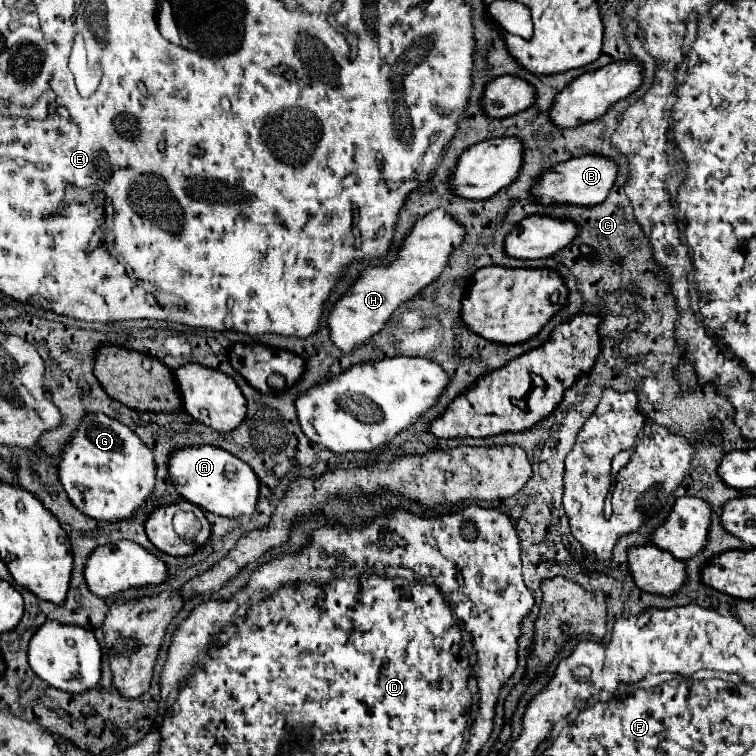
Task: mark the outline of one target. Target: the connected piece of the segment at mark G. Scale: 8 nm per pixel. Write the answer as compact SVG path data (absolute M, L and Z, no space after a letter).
M89 414L63 452L59 480L69 500L83 514L99 522L119 522L133 516L149 500L157 484L157 466L153 452L145 448L131 428L105 414Z

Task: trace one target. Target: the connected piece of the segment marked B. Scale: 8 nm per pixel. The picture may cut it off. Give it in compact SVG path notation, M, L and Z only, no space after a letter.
M585 154L573 160L567 160L565 164L557 164L541 180L533 186L535 200L543 204L581 204L581 206L595 206L605 200L605 196L611 192L615 180L617 180L619 166L615 160L605 158L603 154Z

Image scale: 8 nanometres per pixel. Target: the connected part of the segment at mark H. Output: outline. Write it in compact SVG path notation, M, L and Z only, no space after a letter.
M433 210L425 218L417 220L413 232L405 238L397 258L385 268L365 268L353 290L335 304L329 314L333 344L343 354L349 354L353 352L353 348L363 346L369 338L379 334L401 304L415 298L423 288L427 288L441 276L463 238L465 226L445 210Z

